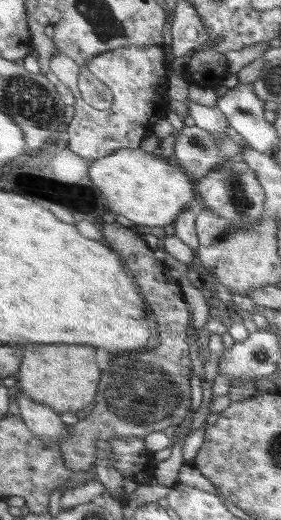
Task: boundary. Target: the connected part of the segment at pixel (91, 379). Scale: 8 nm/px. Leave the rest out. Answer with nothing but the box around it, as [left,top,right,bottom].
[20,344,103,414]

